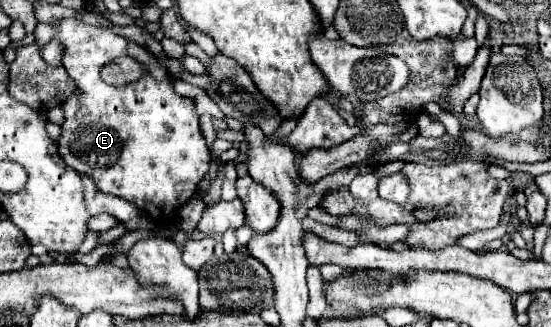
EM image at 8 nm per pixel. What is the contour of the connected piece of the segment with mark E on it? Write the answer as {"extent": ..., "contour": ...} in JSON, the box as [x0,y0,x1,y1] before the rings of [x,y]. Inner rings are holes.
{"extent":[52,17,210,223],"contour":[[[58,17],[52,23],[56,25],[54,39],[64,45],[62,65],[76,85],[76,93],[62,105],[64,123],[60,125],[62,133],[56,141],[62,161],[78,173],[92,177],[100,191],[118,195],[144,209],[156,223],[172,223],[176,217],[178,203],[188,201],[194,195],[200,179],[210,169],[210,151],[200,131],[198,115],[194,113],[194,103],[188,97],[176,95],[172,77],[160,59],[156,59],[150,51],[136,45],[134,41],[120,37],[110,27],[96,27],[84,23],[80,17]],[[122,55],[134,57],[140,63],[148,65],[148,75],[122,87],[106,85],[100,79],[102,65]]]}

